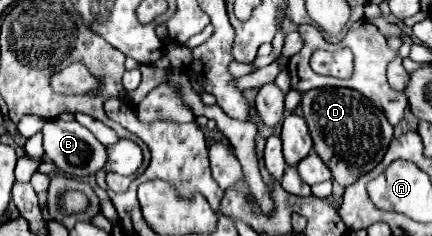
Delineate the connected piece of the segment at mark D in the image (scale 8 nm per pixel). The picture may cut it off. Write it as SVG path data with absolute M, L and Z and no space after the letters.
M318 87L302 93L300 107L314 141L314 151L332 171L332 179L342 187L352 185L382 161L392 141L394 127L362 93L354 89Z

